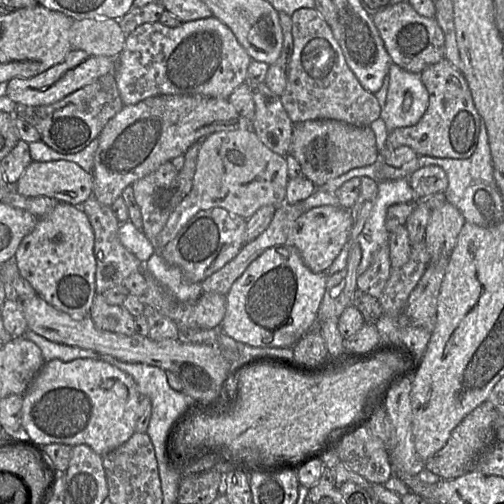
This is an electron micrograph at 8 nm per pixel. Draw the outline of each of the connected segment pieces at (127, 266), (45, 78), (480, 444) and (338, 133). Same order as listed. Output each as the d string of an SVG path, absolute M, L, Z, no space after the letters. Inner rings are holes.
M93 196L88 198L80 207L87 215L94 231L95 288L96 293L103 294L110 288L122 285L124 279L130 274L142 271L144 263L121 244L118 237L121 223L111 207L101 204Z
M71 50L65 60L33 78L13 78L8 81L6 96L16 104L27 106L50 105L107 74L114 74L117 58L96 56L82 50Z
M489 400L476 407L453 429L446 444L424 463L424 468L442 479L454 479L470 471L488 444L489 430L495 420L495 413Z
M312 120L294 124L289 154L299 163L304 178L316 188L352 169L381 160L375 135L369 126L357 127L336 120Z

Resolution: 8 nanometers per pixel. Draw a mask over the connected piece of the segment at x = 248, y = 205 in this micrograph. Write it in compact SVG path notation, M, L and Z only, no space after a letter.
M252 129L207 136L200 142L191 191L155 237L155 249L162 250L199 211L222 208L247 220L263 206L278 207L286 203L288 181L286 157L269 150Z

